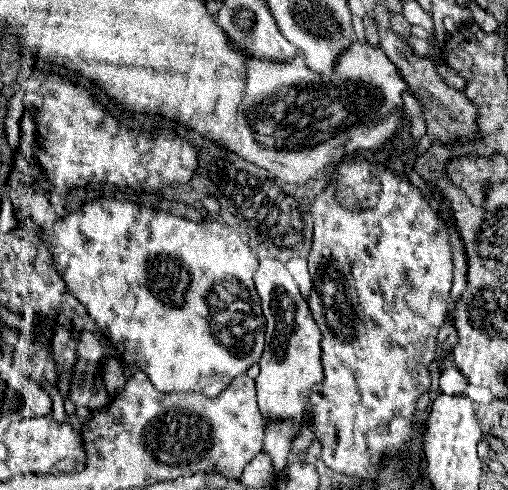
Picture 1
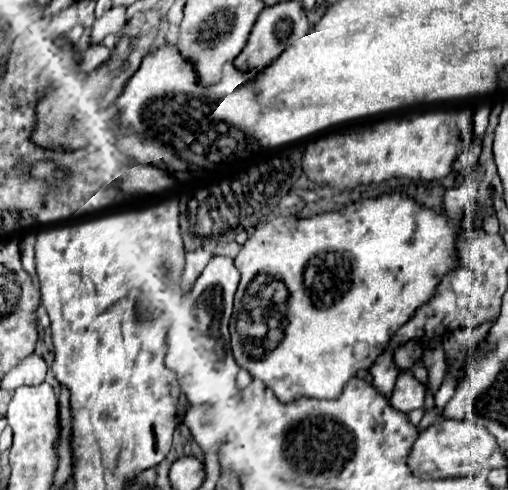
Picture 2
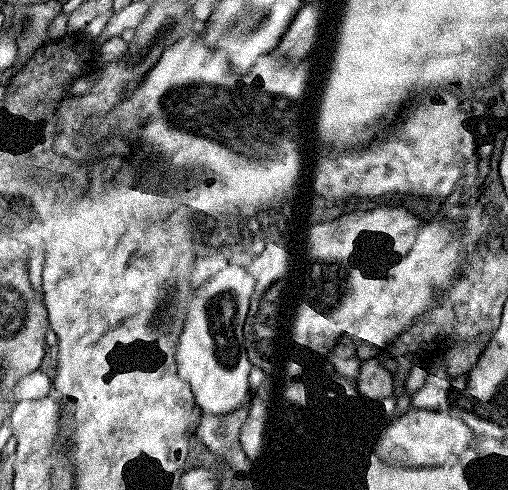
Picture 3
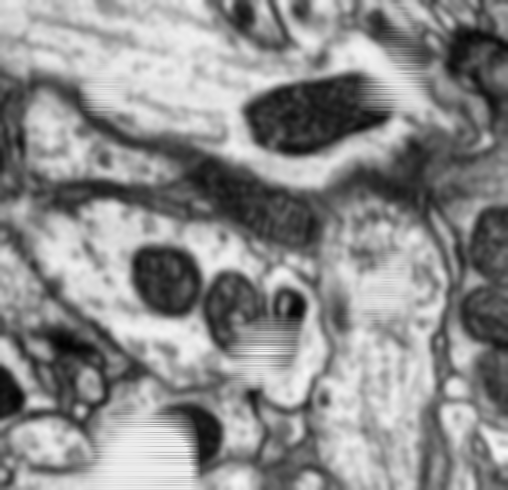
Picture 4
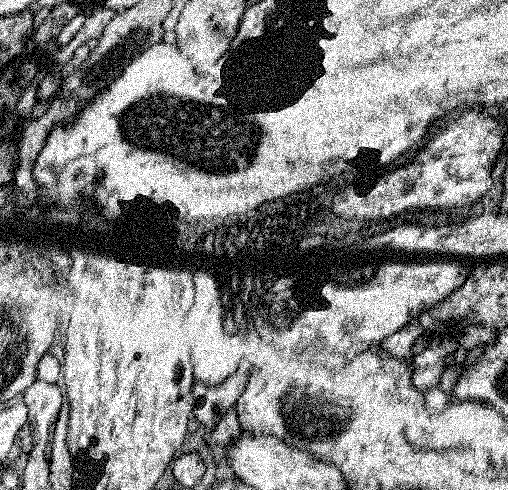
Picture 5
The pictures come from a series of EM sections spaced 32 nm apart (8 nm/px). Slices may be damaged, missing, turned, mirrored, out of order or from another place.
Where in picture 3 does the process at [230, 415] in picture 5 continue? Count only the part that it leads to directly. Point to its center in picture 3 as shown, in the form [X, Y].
[235, 458]

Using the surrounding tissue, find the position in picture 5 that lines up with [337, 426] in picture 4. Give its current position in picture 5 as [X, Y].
[164, 408]

